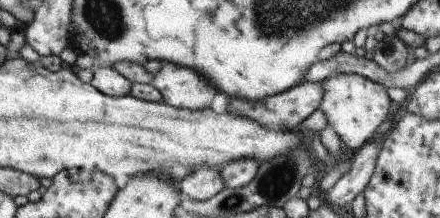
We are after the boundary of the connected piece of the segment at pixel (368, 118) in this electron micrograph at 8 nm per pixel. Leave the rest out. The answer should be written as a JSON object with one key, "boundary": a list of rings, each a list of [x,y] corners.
{"boundary":[[[354,73],[332,74],[324,79],[322,101],[317,105],[317,109],[324,112],[328,125],[334,129],[344,145],[356,150],[376,137],[380,125],[386,121],[393,107],[394,103],[387,88],[381,83]]]}

